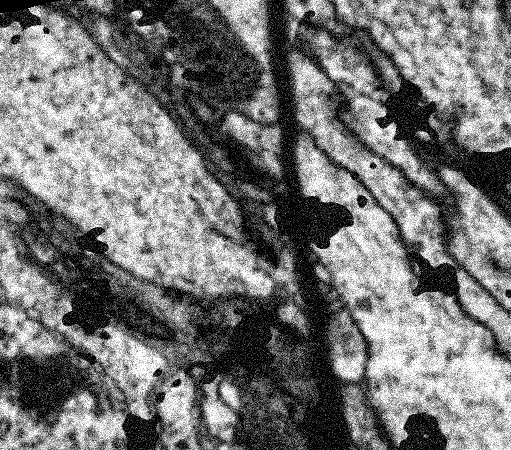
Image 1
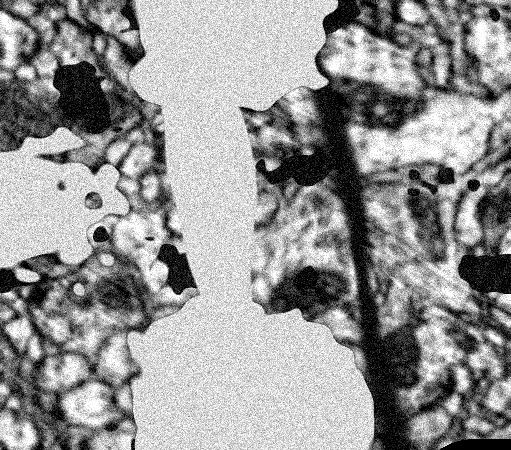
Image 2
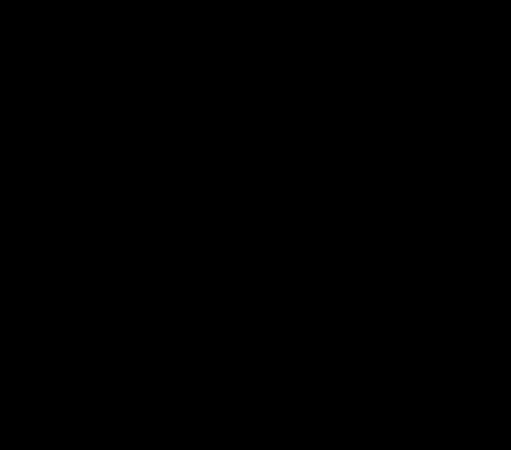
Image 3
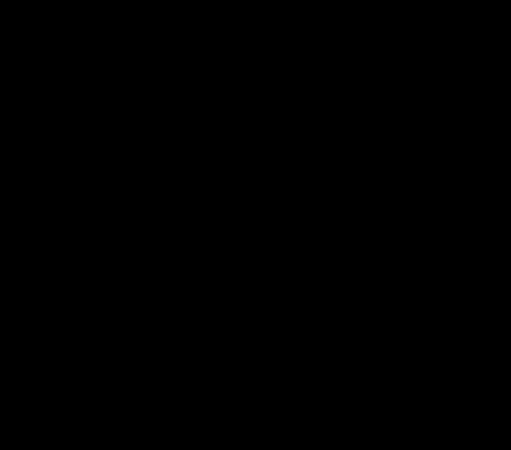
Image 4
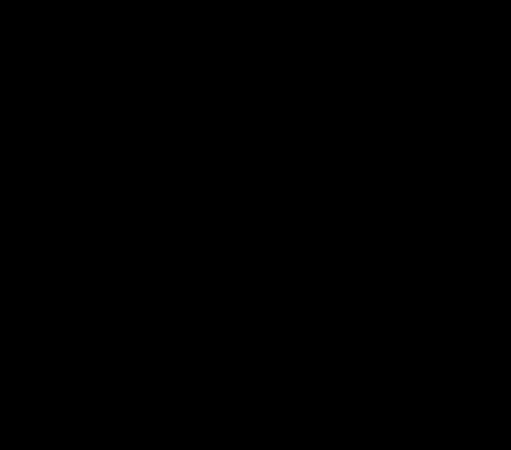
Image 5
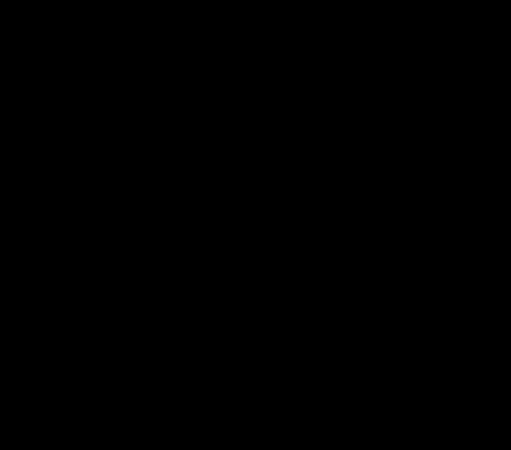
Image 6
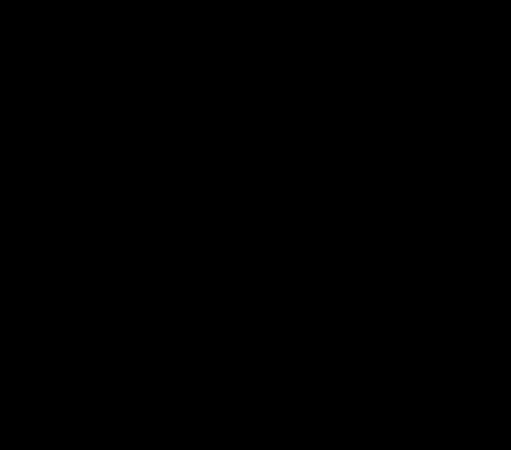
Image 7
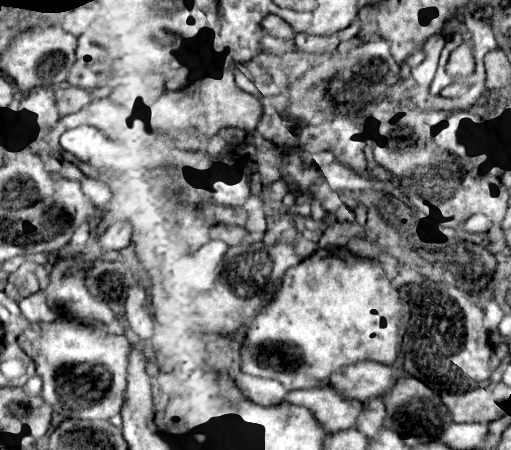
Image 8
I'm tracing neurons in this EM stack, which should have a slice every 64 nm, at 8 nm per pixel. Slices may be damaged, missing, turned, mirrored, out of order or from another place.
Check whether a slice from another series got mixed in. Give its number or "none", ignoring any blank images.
1

